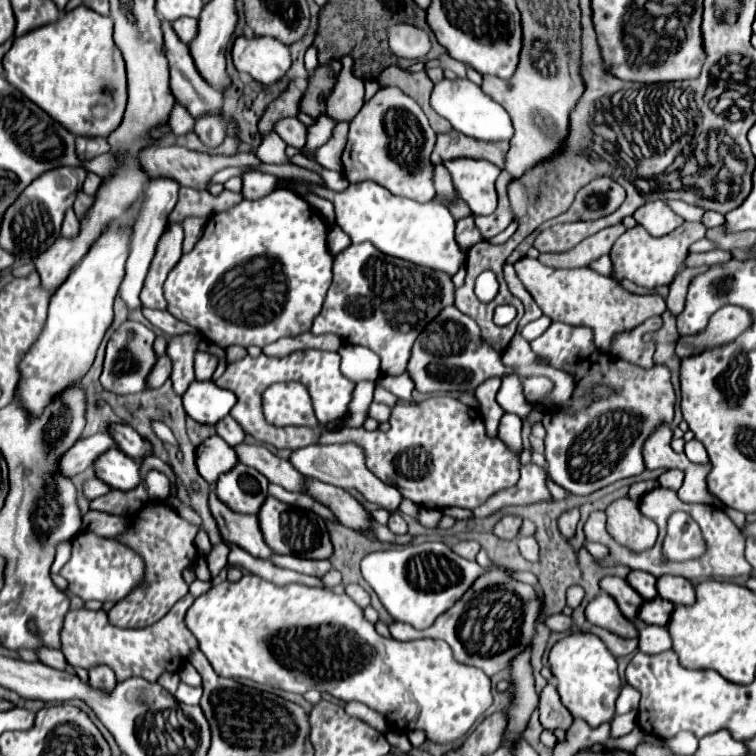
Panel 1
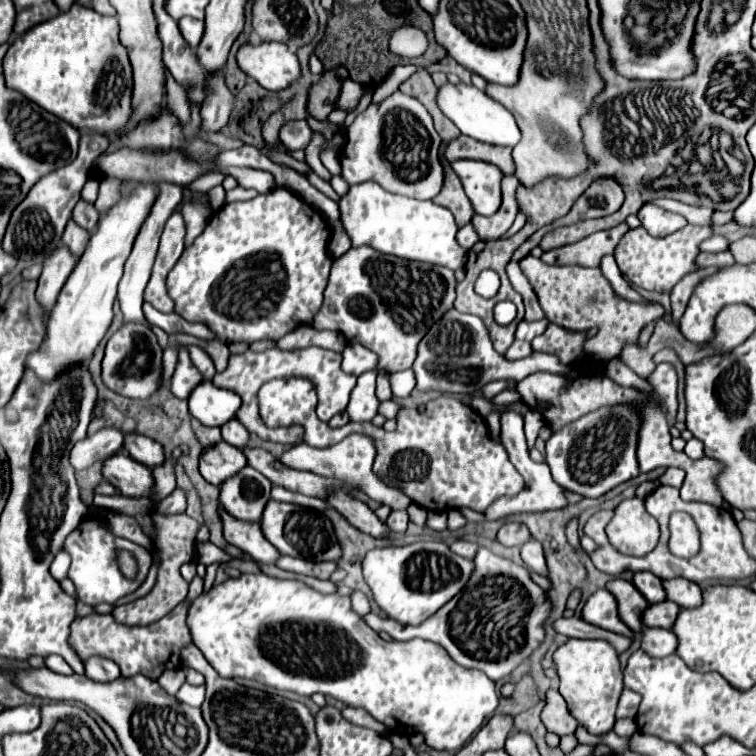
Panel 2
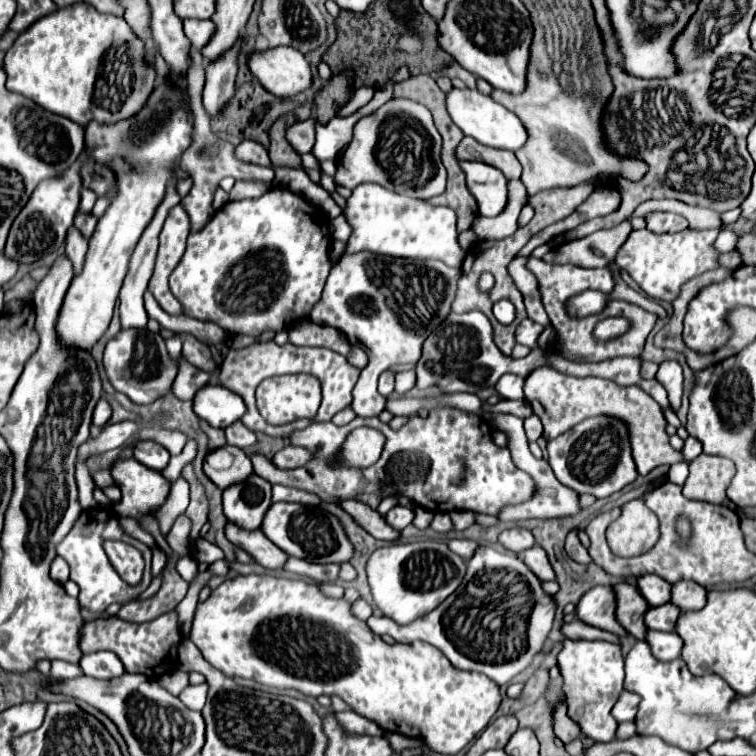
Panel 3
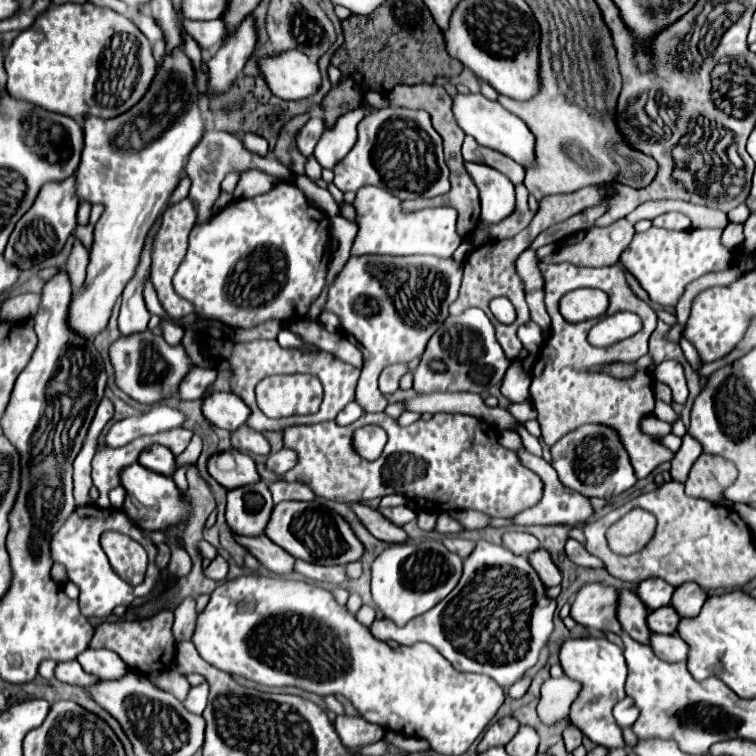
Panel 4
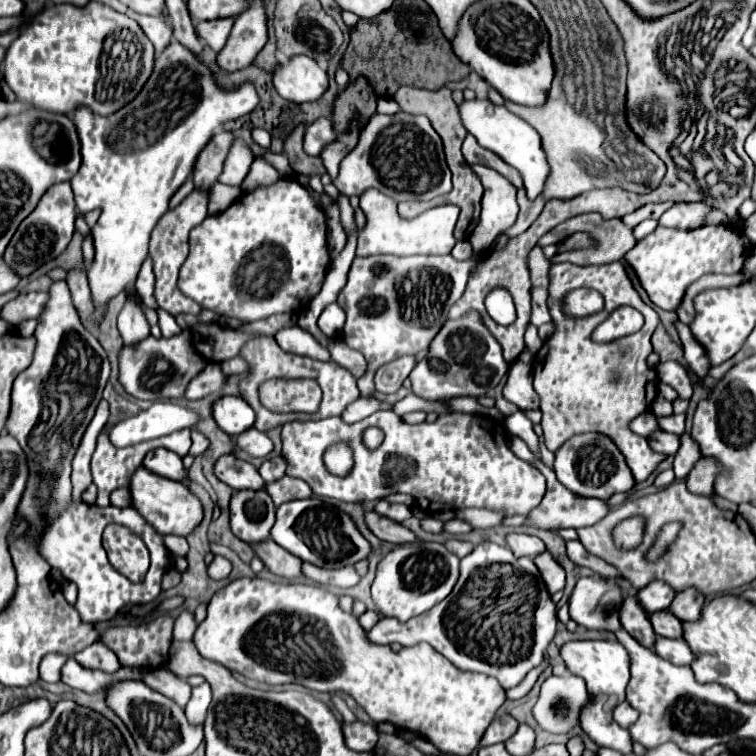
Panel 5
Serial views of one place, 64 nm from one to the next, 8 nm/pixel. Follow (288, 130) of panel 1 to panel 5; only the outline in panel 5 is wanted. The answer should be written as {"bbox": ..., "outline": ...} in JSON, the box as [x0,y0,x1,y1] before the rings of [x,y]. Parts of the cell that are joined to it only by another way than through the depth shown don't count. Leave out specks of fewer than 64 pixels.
{"bbox":[304,118,338,156],"outline":[[[318,118],[314,124],[310,124],[306,128],[306,136],[304,136],[304,150],[306,150],[306,154],[320,156],[322,150],[338,138],[338,134],[334,132],[332,126],[334,124],[332,124],[330,118]]]}

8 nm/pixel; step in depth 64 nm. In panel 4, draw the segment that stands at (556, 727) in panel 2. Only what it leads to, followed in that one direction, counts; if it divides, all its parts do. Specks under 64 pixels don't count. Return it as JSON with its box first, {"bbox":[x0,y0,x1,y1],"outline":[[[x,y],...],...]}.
{"bbox":[564,726,582,752],"outline":[[[568,726],[564,730],[564,742],[566,742],[566,750],[568,752],[574,752],[580,744],[582,744],[582,732],[576,728],[576,726]]]}

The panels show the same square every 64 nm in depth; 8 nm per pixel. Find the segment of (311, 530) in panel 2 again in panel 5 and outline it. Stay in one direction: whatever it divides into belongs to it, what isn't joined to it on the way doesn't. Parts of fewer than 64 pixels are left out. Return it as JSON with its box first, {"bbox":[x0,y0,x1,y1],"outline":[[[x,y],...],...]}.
{"bbox":[270,496,372,568],"outline":[[[316,496],[282,504],[276,510],[276,524],[270,534],[276,544],[286,548],[300,560],[310,562],[320,568],[352,566],[352,564],[368,558],[368,554],[372,552],[370,542],[358,532],[354,520],[346,512],[322,502]]]}

